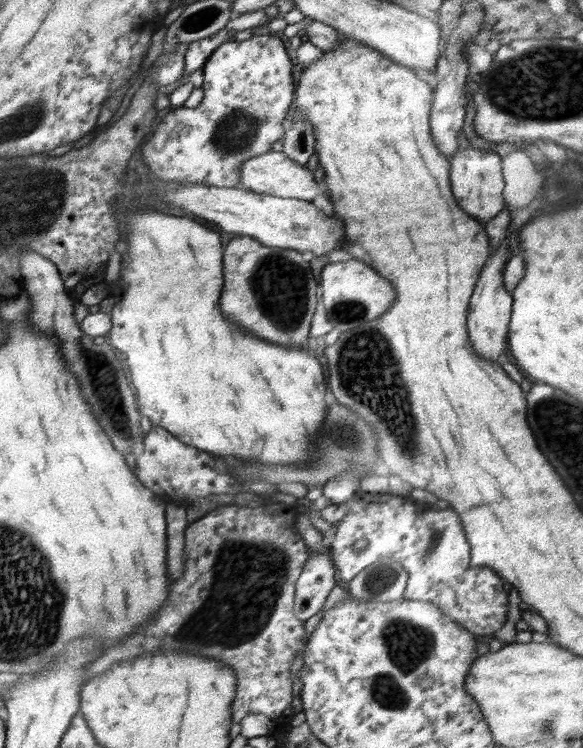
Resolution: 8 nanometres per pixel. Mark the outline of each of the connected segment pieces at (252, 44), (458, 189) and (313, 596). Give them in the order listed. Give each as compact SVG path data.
M273 33L252 36L247 40L237 42L234 39L226 41L218 48L214 49L214 52L208 57L206 64L203 66L202 90L204 92L204 98L196 108L188 107L176 107L174 111L169 112L160 122L158 128L154 132L148 135L148 140L144 140L142 150L142 158L148 166L152 177L157 180L175 182L176 185L205 185L210 187L219 188L235 188L241 180L240 168L242 164L246 163L246 160L254 158L254 156L260 156L260 154L266 154L270 152L272 144L277 140L281 140L285 135L284 127L282 127L282 121L286 118L288 108L292 103L292 96L294 96L295 86L292 78L292 66L295 61L290 58L290 54L284 43L279 37L276 37Z
M472 145L466 148L458 146L454 157L450 160L449 180L451 192L458 207L482 224L495 218L506 206L503 198L505 181L503 180L502 158L496 152L480 150Z
M310 552L303 571L295 584L294 616L308 620L318 614L324 602L336 585L334 564L329 554Z

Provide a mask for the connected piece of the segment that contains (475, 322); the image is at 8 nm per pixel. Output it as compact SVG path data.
M502 246L493 254L490 253L488 260L482 267L480 278L476 281L476 287L470 297L468 315L467 315L467 331L474 347L474 351L496 363L505 360L505 348L508 342L509 321L512 313L512 305L514 302L511 292L504 287L504 277L502 270L506 266L506 262L512 258L512 250L503 248Z

